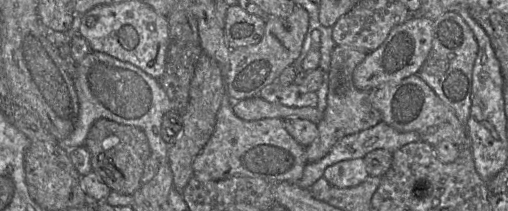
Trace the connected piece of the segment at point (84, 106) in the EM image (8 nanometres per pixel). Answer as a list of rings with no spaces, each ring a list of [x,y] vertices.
[[[90,50],[84,59],[76,64],[74,84],[79,100],[79,117],[72,133],[67,138],[59,140],[62,148],[70,151],[84,146],[92,125],[98,119],[109,119],[120,124],[133,125],[141,128],[148,138],[151,155],[157,157],[160,164],[167,163],[169,145],[162,138],[161,126],[164,114],[173,110],[173,104],[158,79],[151,77],[139,67],[129,62],[121,61],[104,52]]]

